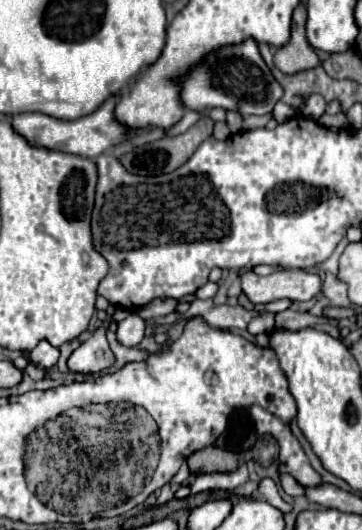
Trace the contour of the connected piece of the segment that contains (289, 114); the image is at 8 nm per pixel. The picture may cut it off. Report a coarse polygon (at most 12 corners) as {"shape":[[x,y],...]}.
{"shape":[[276,103],[274,119],[278,123],[292,119],[296,113],[290,105]]}

